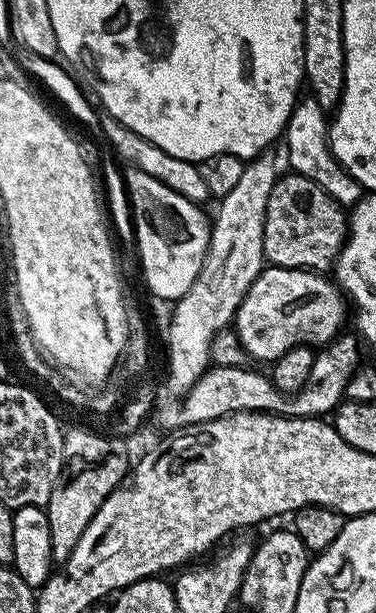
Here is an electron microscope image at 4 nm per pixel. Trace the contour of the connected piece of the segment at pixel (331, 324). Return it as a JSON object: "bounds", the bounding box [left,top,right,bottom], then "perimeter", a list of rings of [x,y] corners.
{"bounds":[233,266,349,362],"perimeter":[[[267,266],[235,311],[233,331],[250,359],[274,362],[296,344],[322,346],[334,340],[346,316],[349,304],[334,279],[306,268]]]}

